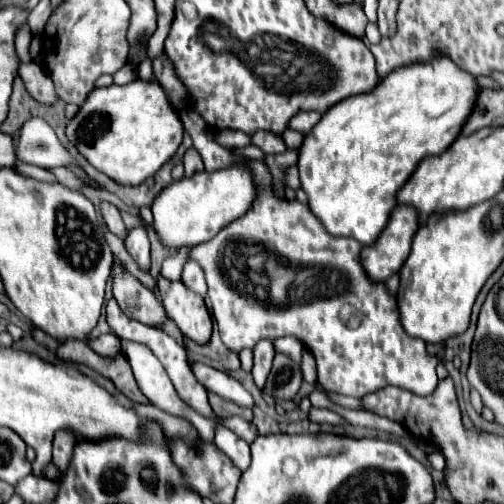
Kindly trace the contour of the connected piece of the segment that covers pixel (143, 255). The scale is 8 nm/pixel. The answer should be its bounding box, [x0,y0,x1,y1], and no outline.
[125,228,149,270]

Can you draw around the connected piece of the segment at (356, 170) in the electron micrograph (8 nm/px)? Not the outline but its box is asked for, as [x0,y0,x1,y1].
[299,54,477,246]

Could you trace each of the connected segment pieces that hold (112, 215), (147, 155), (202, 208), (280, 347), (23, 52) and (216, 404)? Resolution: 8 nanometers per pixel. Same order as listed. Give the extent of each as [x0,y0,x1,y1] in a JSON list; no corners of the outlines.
[[101,202,127,240],[67,80,183,184],[153,162,257,248],[275,336,303,362],[15,24,31,62],[207,392,253,420]]

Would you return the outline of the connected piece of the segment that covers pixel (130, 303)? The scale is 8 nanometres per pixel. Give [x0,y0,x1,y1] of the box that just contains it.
[113,262,167,326]

